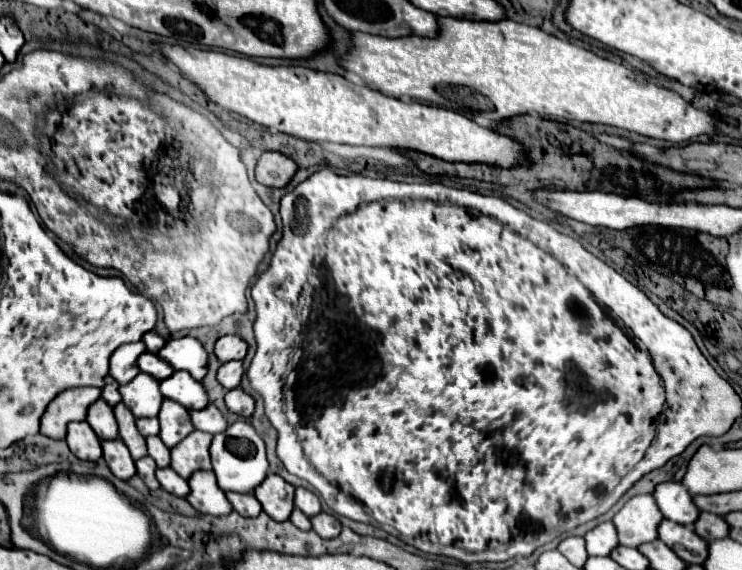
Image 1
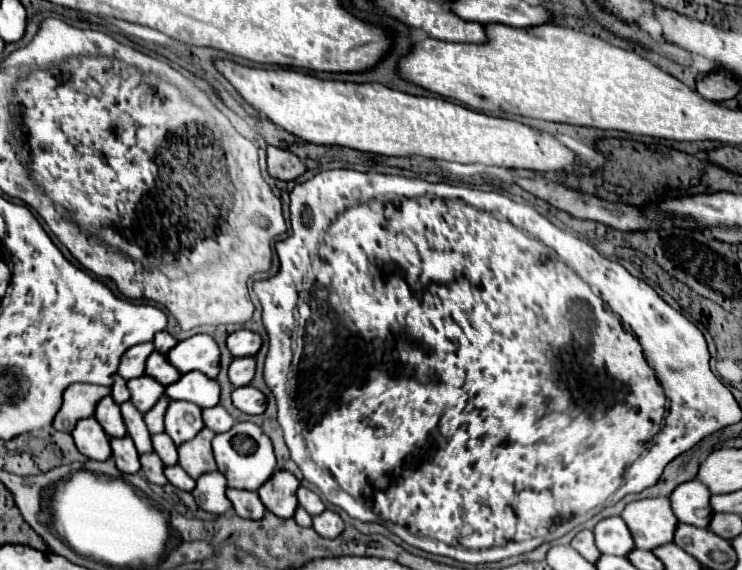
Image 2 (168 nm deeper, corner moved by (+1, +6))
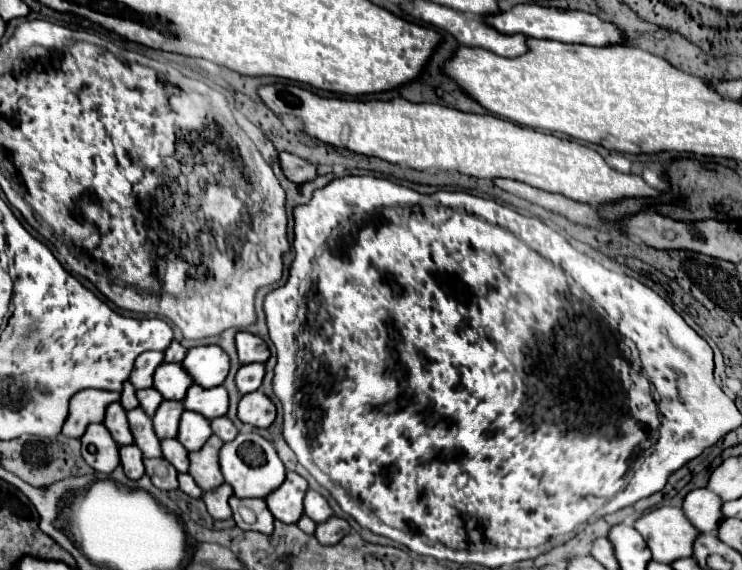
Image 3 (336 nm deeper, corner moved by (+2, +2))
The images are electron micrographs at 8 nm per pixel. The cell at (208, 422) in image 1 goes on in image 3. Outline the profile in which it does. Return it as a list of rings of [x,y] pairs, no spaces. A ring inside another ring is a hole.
[[[217,417],[211,421],[211,429],[217,437],[221,437],[223,441],[231,441],[235,435],[237,435],[237,429],[235,425],[227,419],[227,417]]]

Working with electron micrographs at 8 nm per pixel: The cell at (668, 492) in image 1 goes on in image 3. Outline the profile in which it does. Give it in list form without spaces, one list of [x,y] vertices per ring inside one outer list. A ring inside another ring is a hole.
[[[693,489],[683,501],[683,513],[701,533],[715,533],[723,519],[723,501],[709,489]]]

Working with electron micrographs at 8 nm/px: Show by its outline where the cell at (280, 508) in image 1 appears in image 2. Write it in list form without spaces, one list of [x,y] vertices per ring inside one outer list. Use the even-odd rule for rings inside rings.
[[[276,471],[272,475],[272,479],[266,481],[258,489],[258,495],[268,511],[276,513],[282,519],[288,519],[294,515],[294,511],[298,507],[298,499],[296,499],[298,487],[300,487],[300,481],[292,473]]]

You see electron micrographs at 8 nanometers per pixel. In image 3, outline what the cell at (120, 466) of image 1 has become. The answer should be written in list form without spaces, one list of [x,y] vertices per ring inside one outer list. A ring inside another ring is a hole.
[[[137,445],[121,447],[119,455],[121,455],[121,465],[125,469],[125,475],[133,481],[141,479],[145,469],[143,469],[143,453],[137,449]]]

